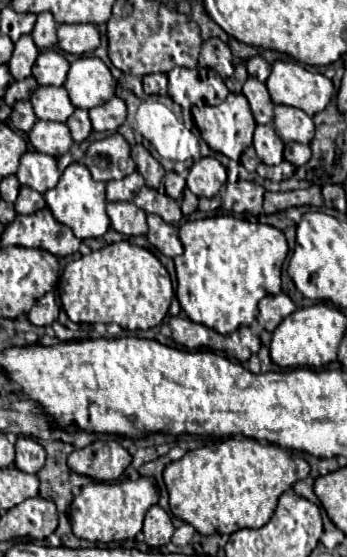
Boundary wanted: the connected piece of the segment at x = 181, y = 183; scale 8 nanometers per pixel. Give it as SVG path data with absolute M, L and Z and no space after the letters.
M168 171L166 177L164 177L164 183L166 183L166 193L172 197L172 199L180 199L182 197L182 191L186 187L186 181L174 173L174 171Z

